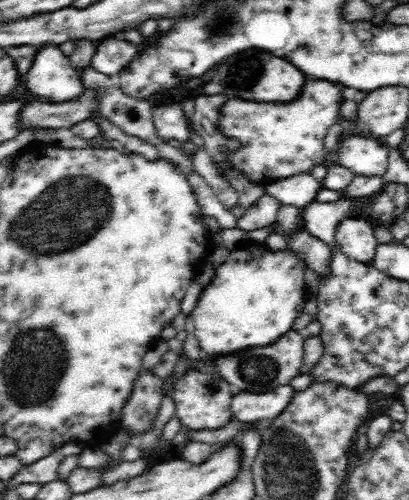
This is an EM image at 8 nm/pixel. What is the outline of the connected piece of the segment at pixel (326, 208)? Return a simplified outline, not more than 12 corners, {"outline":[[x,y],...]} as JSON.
{"outline":[[381,190],[364,198],[313,200],[299,223],[313,237],[336,247],[334,227],[373,207]]}

